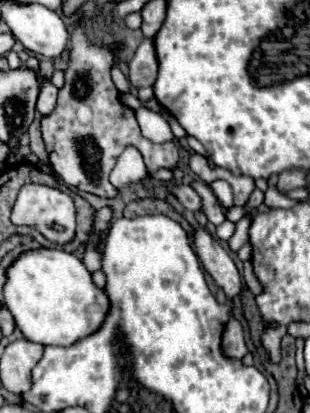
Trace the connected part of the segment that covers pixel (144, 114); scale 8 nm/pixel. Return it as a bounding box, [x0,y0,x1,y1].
[136,109,174,143]

